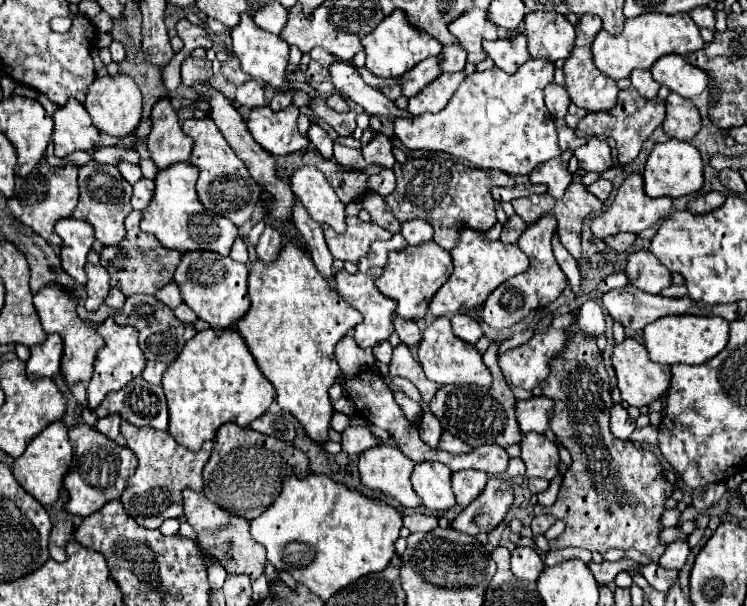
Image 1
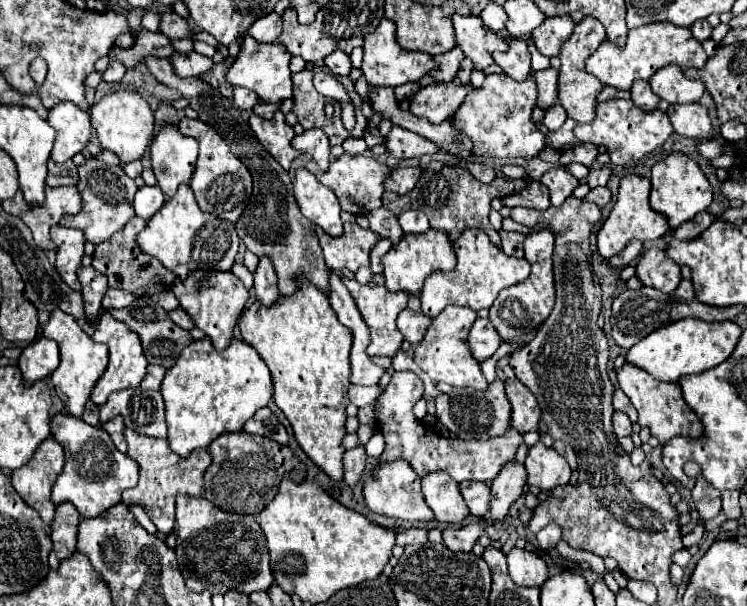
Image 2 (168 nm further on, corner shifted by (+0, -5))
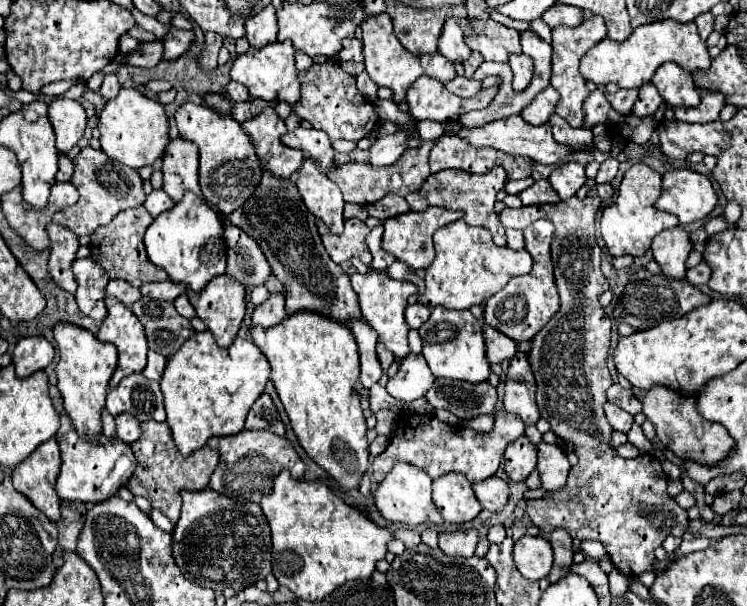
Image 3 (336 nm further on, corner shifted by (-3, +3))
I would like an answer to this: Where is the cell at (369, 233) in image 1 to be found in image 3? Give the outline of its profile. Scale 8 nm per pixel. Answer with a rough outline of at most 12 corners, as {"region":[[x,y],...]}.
{"region":[[317,219],[317,229],[335,263],[359,257],[371,265],[365,245],[369,227],[347,219],[341,235],[329,233]]}

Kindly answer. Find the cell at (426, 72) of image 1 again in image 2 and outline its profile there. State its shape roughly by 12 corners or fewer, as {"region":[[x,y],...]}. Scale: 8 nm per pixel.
{"region":[[454,47],[436,57],[438,67],[430,73],[436,81],[454,81],[464,59]]}

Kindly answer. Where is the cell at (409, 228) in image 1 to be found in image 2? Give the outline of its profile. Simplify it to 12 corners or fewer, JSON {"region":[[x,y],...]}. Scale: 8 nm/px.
{"region":[[404,211],[398,221],[404,233],[430,229],[422,211]]}

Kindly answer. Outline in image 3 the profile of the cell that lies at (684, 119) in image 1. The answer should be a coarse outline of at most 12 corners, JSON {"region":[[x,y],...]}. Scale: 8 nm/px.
{"region":[[709,93],[699,107],[675,107],[683,123],[713,123],[725,105],[721,93]]}

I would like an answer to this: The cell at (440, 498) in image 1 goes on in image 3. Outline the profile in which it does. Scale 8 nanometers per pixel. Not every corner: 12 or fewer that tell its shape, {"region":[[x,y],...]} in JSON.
{"region":[[461,473],[433,481],[445,523],[467,523],[481,505]]}

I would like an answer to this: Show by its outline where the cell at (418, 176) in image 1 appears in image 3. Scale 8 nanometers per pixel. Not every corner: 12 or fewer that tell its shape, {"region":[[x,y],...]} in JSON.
{"region":[[447,169],[419,189],[431,205],[465,211],[469,225],[485,225],[495,245],[505,231],[493,209],[507,175]]}

